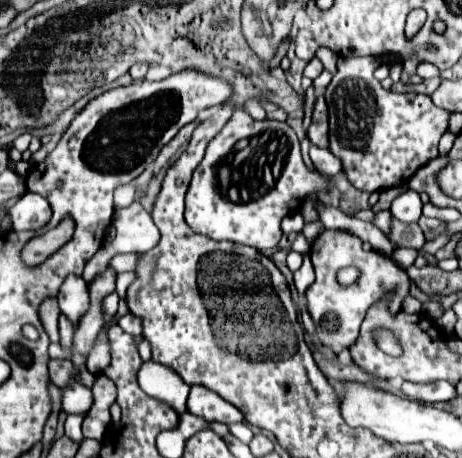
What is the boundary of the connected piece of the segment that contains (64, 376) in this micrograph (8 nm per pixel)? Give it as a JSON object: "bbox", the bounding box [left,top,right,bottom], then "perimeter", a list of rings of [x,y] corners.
{"bbox":[50,360,96,388],"perimeter":[[[50,360],[50,380],[58,388],[70,386],[72,382],[86,384],[86,388],[92,388],[94,386],[94,378],[96,376],[92,372],[88,372],[86,366],[76,368],[70,360]]]}

